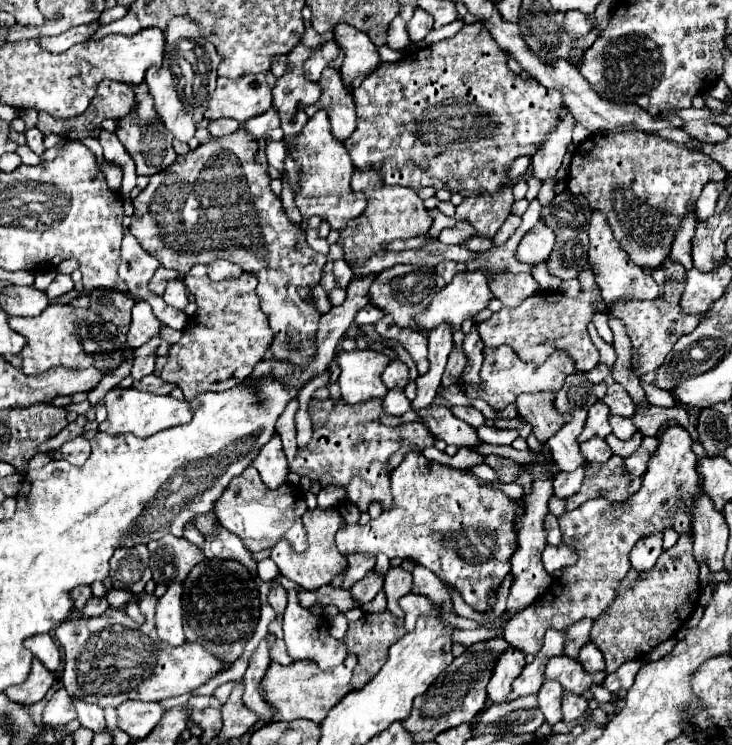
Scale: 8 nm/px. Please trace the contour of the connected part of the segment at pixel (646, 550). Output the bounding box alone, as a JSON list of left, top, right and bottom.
[630,534,664,572]

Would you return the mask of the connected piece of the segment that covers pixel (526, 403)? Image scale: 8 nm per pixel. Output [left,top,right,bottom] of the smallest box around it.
[516,392,570,442]

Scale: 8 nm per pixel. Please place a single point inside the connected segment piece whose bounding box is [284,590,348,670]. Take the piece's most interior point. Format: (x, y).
(308, 638)

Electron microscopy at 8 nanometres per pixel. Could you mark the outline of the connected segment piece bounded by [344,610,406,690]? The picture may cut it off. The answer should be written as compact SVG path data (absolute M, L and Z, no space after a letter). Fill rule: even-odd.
M388 610L376 612L376 614L364 614L358 622L350 622L344 640L350 648L350 652L358 656L358 664L356 664L354 674L352 674L352 688L356 688L356 690L364 688L364 684L370 682L380 672L380 668L386 664L388 648L394 642L398 642L398 638L402 638L404 634L406 634L406 628L404 628L402 618L390 614Z

